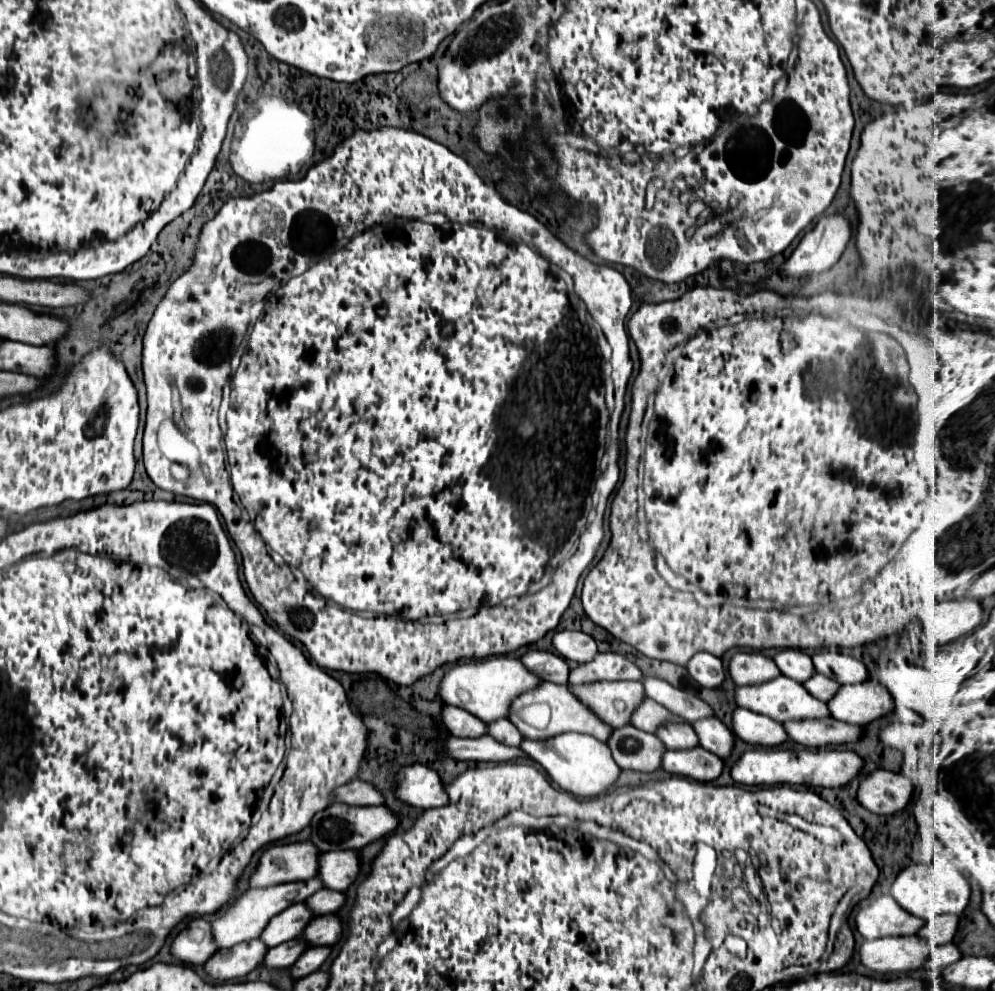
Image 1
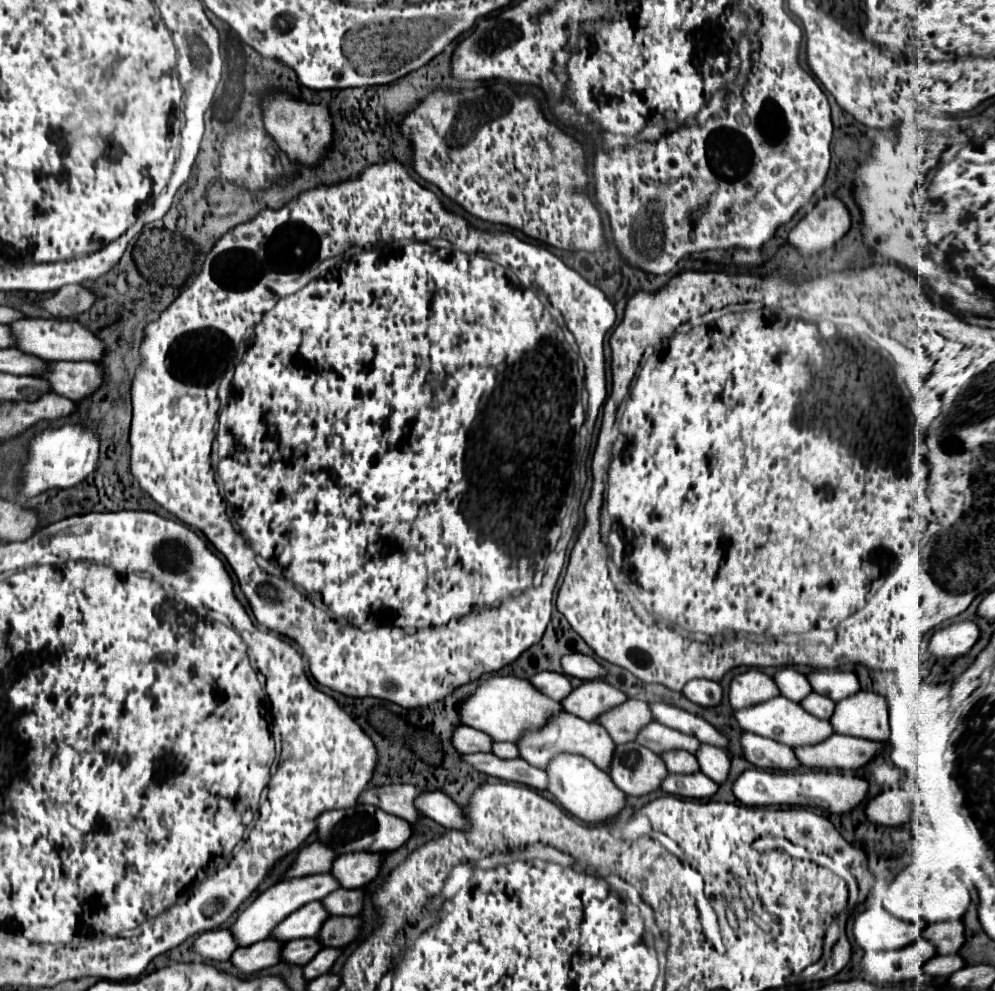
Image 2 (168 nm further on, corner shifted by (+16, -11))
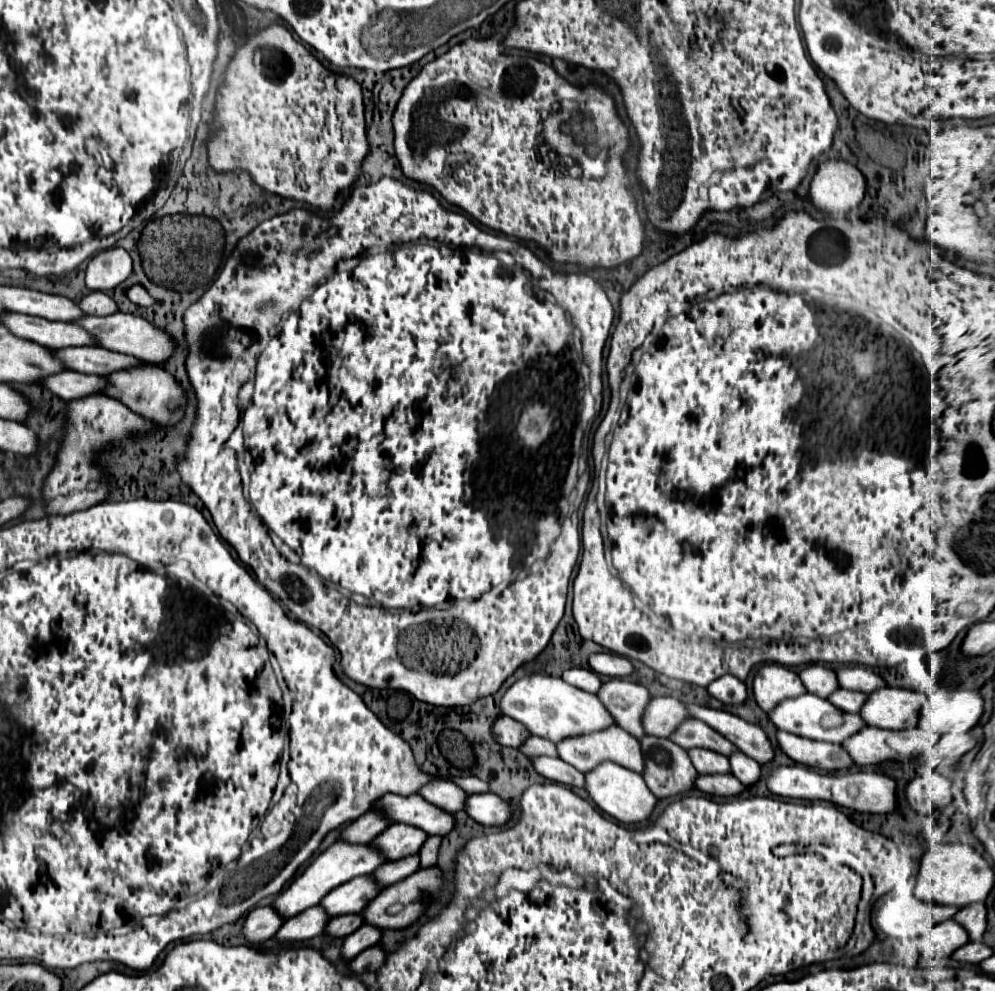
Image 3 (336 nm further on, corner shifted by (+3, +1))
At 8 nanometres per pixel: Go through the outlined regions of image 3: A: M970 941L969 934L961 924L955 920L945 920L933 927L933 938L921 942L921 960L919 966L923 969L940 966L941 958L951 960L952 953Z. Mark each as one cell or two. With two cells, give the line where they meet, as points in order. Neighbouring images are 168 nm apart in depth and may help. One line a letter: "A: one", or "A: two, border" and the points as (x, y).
A: one

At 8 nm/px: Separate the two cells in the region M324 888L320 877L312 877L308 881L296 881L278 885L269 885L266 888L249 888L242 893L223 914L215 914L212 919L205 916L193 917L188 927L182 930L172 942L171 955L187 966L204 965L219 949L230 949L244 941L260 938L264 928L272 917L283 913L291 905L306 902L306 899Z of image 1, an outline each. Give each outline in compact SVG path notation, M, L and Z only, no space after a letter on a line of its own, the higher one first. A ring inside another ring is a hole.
M317 876L308 879L308 881L269 885L266 888L249 888L235 900L223 915L217 913L212 917L211 928L217 948L230 949L244 941L260 938L272 917L283 913L291 905L306 902L306 899L322 888L324 888L324 884L321 884L320 877Z
M205 916L193 917L172 942L171 955L187 966L204 965L219 951L211 928L211 919Z

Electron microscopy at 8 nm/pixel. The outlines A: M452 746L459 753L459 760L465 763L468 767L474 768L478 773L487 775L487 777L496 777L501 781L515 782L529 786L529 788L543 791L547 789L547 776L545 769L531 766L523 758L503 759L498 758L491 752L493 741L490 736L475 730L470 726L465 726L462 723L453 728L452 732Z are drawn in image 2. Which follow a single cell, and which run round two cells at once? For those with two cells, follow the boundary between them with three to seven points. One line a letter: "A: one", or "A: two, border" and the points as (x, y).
A: two, border (490, 751), (461, 753), (459, 755)

